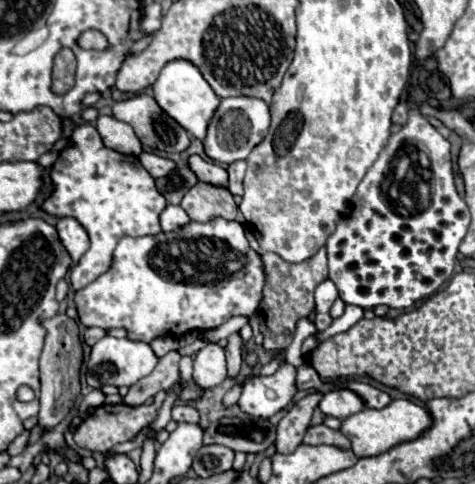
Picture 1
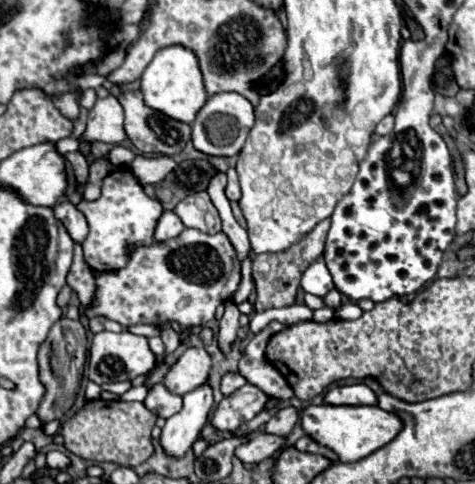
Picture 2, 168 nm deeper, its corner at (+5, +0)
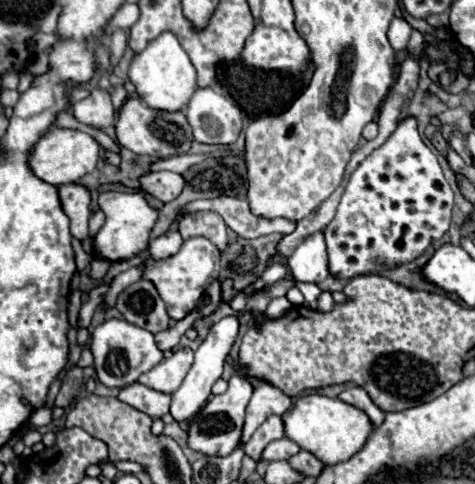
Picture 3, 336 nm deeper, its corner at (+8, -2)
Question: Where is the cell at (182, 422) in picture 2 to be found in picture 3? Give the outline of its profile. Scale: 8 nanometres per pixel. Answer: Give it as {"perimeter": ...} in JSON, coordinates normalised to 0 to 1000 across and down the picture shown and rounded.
{"perimeter":[[[476,653],[463,665],[455,665],[438,694],[425,702],[425,711],[417,715],[417,723],[408,727],[408,752],[396,764],[383,798],[362,814],[362,839],[358,839],[358,855],[366,860],[366,868],[383,872],[383,868],[400,868],[404,860],[413,860],[413,851],[421,851],[421,843],[438,831],[442,822],[442,802],[446,793],[467,777],[467,760],[472,760],[472,744],[484,731],[497,694],[505,682],[505,665],[497,653]]]}

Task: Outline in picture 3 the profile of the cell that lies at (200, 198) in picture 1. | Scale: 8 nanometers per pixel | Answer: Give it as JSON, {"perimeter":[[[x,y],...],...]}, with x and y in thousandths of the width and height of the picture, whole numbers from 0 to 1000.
{"perimeter":[[[417,438],[417,442],[392,446],[383,450],[375,475],[387,496],[408,492],[408,488],[429,488],[446,496],[446,504],[455,504],[459,517],[472,517],[480,508],[476,463],[455,438]]]}

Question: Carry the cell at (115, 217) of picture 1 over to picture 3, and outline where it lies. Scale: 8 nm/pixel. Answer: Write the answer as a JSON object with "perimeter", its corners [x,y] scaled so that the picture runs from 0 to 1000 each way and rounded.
{"perimeter":[[[303,393],[299,397],[219,397],[211,401],[206,421],[223,442],[223,463],[211,471],[211,479],[198,492],[198,517],[206,529],[232,541],[253,541],[253,537],[278,533],[299,512],[312,508],[312,483],[333,455],[333,434],[312,426],[303,409]]]}

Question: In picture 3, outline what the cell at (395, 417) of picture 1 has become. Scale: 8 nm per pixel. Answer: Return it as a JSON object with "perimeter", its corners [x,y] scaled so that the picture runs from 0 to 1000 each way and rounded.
{"perimeter":[[[674,814],[632,818],[598,855],[598,893],[636,930],[657,934],[682,959],[712,959],[741,946],[775,909],[783,893],[783,872],[754,843],[724,835],[712,822],[691,822]]]}

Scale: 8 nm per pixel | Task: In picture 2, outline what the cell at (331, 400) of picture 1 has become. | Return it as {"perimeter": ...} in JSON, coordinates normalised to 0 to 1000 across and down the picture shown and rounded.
{"perimeter":[[[739,793],[739,798],[701,798],[684,814],[684,835],[697,839],[764,839],[764,835],[794,835],[789,810],[768,793]]]}

